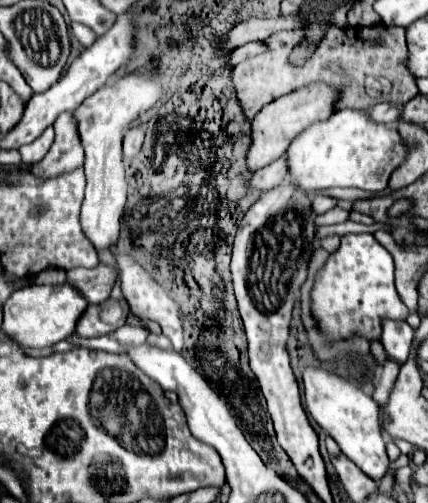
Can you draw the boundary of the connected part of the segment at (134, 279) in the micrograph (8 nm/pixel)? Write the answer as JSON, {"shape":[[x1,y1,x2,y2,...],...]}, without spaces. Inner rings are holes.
{"shape":[[116,256,118,266,122,270,122,292,126,302,130,304,130,310,142,318,142,320,154,320,162,326,162,332,166,338,170,338,172,346,176,352,182,350,184,338,182,338,182,314,180,314,180,306,170,298,168,290,164,290,158,282,154,282,154,278,150,276,150,272,146,272,138,262,134,262,130,256]]}

